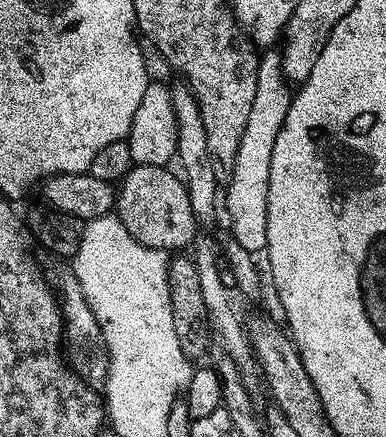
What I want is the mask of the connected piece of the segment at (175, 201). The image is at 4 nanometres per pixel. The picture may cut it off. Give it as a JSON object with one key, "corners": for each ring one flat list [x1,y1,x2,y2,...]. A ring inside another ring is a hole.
{"corners":[[155,164,133,165,115,193,115,215,137,242,168,253,186,250,199,233,183,179,170,168]]}

